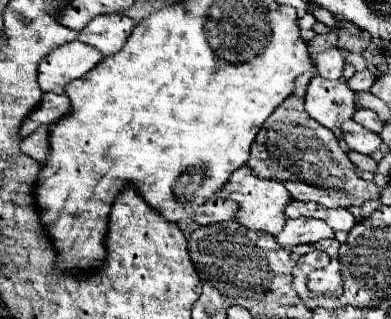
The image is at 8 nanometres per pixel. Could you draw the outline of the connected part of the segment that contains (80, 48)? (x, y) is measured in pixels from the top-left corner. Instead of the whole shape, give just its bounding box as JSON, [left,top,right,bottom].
[38,41,102,93]

